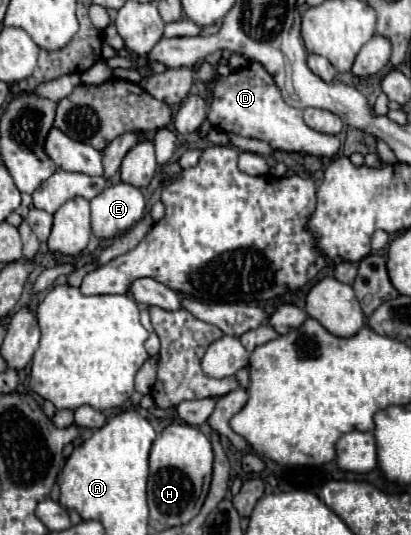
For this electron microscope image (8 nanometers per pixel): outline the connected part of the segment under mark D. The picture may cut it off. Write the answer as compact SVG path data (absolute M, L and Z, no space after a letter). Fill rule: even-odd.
M256 60L250 62L246 68L230 72L228 76L216 74L214 66L204 62L200 68L194 70L194 82L204 82L210 88L212 102L208 108L208 120L220 132L258 138L268 142L274 150L304 152L318 158L334 156L340 148L340 140L336 136L322 134L306 126L306 122L302 120L302 110L282 100L280 88L276 86L272 74Z

